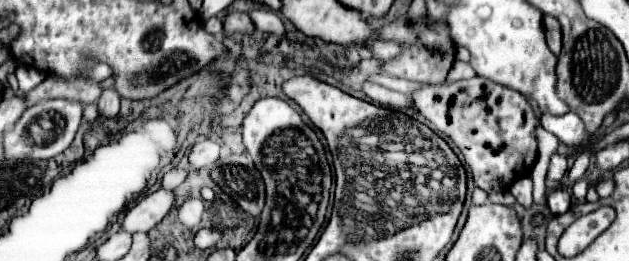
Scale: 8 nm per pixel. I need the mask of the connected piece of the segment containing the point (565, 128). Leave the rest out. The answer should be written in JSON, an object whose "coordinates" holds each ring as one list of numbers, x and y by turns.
{"coordinates":[[568,112,564,116,548,116,546,114,542,118,542,128,552,132,566,146,580,146,592,136,586,132,586,126,580,120,580,116,576,116,574,112]]}

